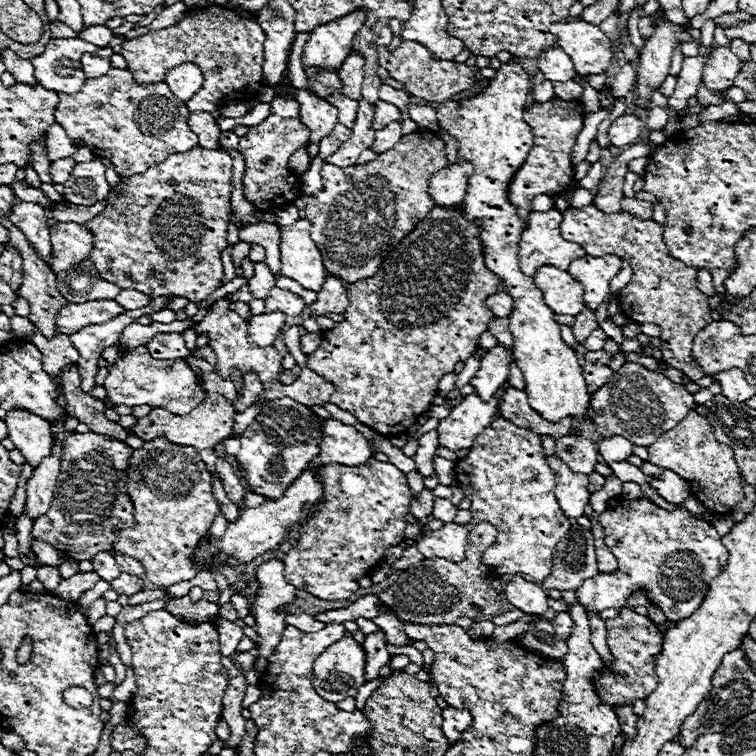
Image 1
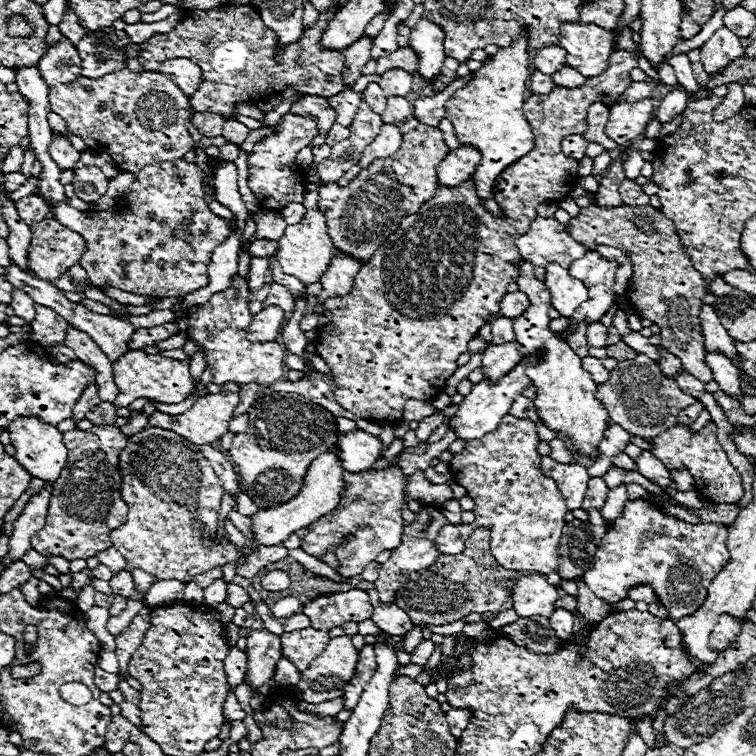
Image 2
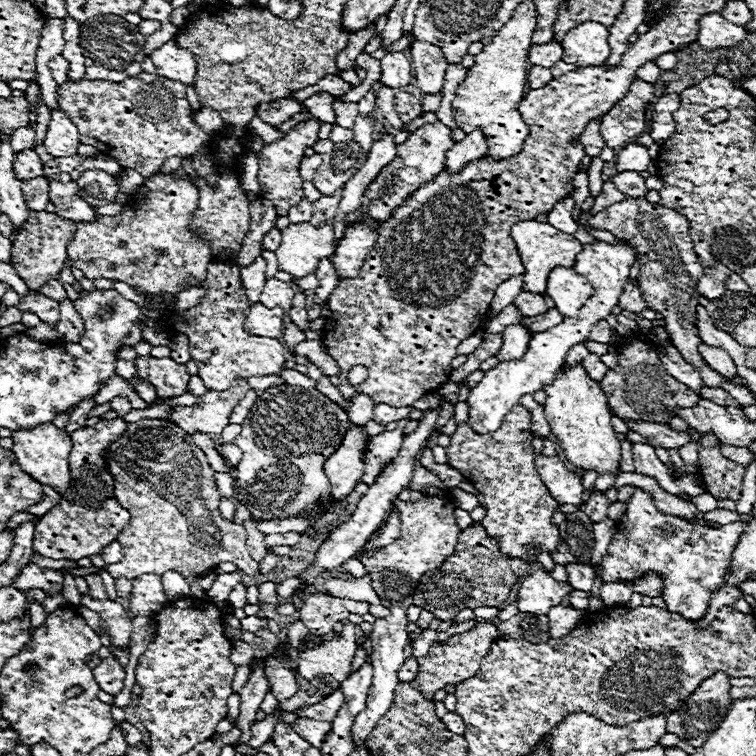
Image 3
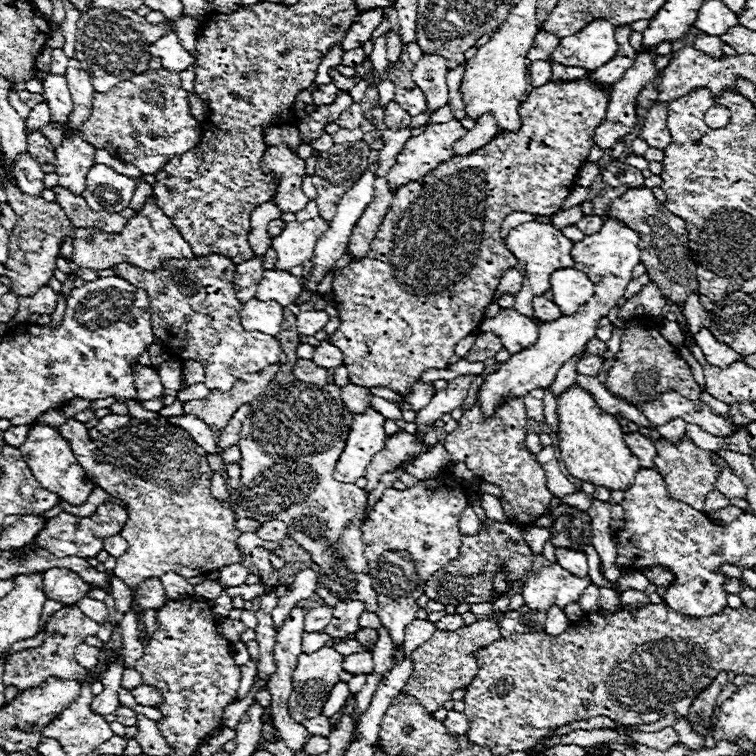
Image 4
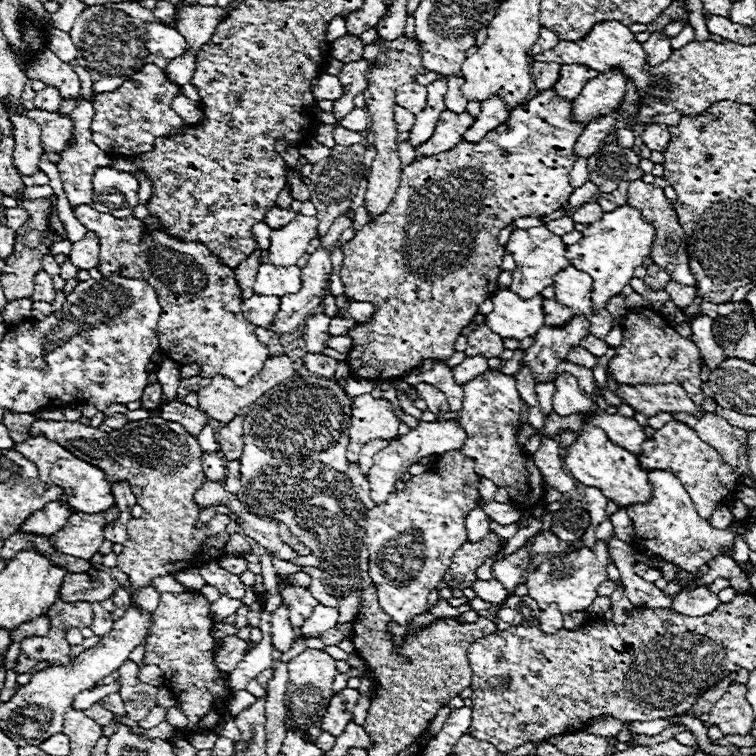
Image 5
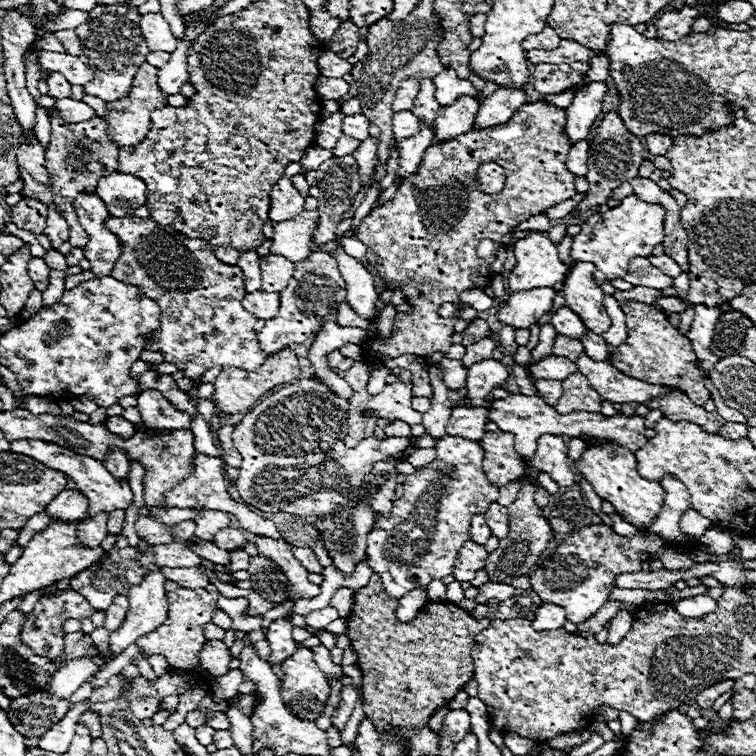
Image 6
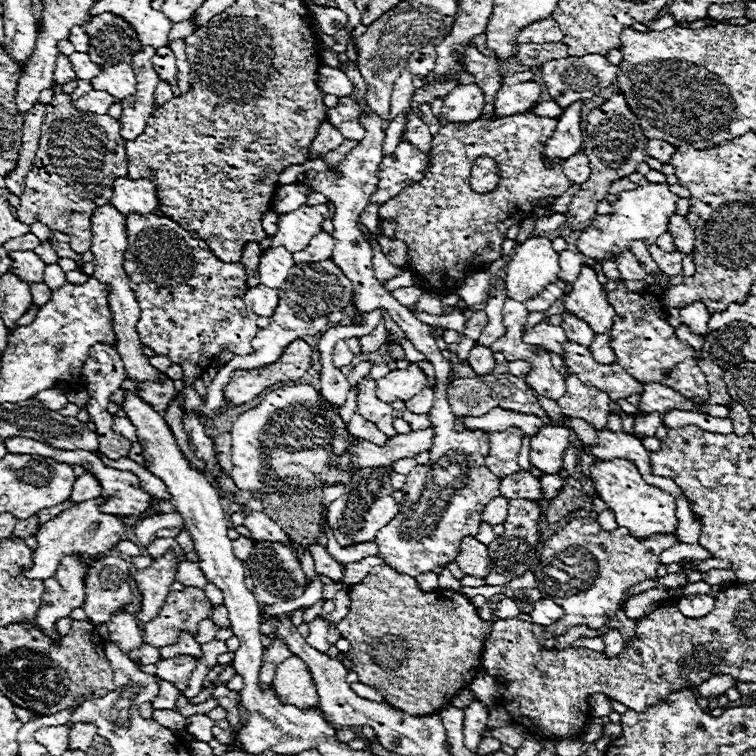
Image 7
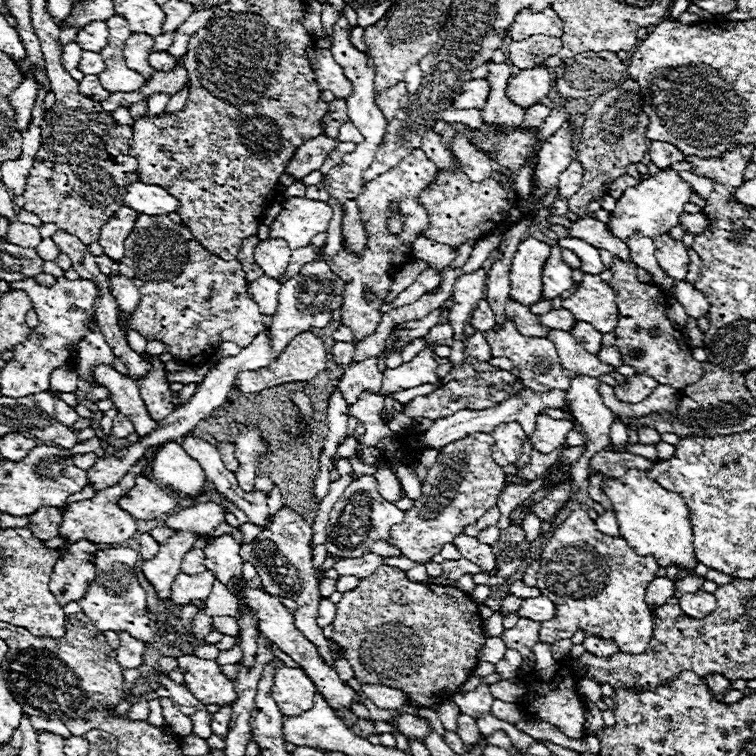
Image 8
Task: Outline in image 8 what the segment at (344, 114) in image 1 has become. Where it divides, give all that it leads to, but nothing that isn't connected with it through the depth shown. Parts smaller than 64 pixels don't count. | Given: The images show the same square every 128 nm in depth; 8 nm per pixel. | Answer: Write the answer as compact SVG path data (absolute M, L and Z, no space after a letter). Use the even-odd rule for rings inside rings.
M346 122L342 128L340 128L340 136L338 136L340 142L354 142L354 144L360 144L364 140L362 132L352 124L352 122Z

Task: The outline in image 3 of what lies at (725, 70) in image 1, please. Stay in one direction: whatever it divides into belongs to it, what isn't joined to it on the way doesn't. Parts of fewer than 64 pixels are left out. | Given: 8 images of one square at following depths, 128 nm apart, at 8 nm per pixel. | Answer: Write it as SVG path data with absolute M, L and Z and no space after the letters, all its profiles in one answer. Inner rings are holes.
M706 14L700 18L698 42L706 50L716 50L720 46L736 46L746 38L746 28L726 20L722 14Z

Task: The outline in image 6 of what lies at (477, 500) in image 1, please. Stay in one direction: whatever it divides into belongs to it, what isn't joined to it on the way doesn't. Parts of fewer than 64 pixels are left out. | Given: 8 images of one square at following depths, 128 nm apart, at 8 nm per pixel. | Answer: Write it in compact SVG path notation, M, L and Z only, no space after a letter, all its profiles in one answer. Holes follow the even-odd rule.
M494 358L470 366L466 378L466 390L472 406L490 406L490 402L486 402L486 394L494 386L502 386L506 378L508 378L506 366ZM488 424L486 432L488 434L480 438L480 444L486 452L482 468L490 482L504 486L512 480L522 480L524 460L514 450L514 434L498 430L496 424Z

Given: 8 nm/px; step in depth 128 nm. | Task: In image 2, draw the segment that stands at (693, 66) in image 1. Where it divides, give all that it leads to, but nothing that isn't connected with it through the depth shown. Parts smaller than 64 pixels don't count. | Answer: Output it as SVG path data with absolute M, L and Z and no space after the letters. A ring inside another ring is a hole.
M678 90L670 92L660 100L660 106L654 110L654 118L658 118L660 124L668 124L686 110L686 104L688 104L686 92L678 92Z

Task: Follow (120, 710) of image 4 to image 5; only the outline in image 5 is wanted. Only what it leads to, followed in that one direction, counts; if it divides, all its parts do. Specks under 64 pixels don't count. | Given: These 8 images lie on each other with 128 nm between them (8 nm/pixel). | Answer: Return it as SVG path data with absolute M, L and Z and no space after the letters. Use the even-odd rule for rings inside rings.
M112 692L112 694L104 696L100 702L104 704L104 708L108 708L108 710L114 712L114 714L120 714L120 716L126 714L126 712L124 712L124 702L122 702L122 698L120 698L118 692Z

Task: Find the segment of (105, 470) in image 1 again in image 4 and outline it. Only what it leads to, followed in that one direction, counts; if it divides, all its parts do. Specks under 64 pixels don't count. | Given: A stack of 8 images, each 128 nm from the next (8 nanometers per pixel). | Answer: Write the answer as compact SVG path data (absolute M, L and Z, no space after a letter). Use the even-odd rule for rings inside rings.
M108 414L108 416L104 416L104 418L98 420L98 424L90 430L90 436L92 436L92 438L106 436L106 434L114 432L116 428L120 428L122 424L126 424L128 420L130 420L128 414L126 414L126 416L120 416L120 414ZM102 504L102 506L96 508L96 514L88 516L88 518L80 518L80 516L62 512L56 518L48 520L46 528L34 538L34 542L40 548L52 552L58 558L66 558L66 556L90 558L90 556L96 556L104 548L104 540L110 534L116 534L116 532L122 530L126 518L128 518L128 512L122 506L118 506L118 504Z

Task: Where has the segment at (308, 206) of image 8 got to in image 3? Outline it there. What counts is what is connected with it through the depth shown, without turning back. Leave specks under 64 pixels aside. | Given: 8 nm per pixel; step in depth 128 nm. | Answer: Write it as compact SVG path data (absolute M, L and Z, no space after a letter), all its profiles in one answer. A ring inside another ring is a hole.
M342 188L330 198L322 196L320 200L314 202L314 214L308 224L290 224L288 228L282 230L282 242L276 250L280 270L284 270L296 278L302 278L306 274L312 274L322 258L334 254L334 216L338 210L340 196L342 196Z

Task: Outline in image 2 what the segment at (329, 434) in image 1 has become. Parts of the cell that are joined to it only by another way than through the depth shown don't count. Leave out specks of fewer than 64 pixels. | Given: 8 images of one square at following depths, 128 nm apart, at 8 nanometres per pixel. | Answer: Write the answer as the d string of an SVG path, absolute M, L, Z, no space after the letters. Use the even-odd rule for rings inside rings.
M364 430L338 434L338 450L340 460L346 472L362 472L370 470L382 456L382 442L378 436L372 436Z

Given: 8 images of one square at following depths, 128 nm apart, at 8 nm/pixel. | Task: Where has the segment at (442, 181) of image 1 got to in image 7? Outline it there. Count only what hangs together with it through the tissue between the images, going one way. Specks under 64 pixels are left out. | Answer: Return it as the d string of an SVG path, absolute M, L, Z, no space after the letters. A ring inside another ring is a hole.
M534 80L518 82L510 86L502 86L496 94L496 108L494 118L502 116L514 116L526 110L532 110L542 94L542 86Z

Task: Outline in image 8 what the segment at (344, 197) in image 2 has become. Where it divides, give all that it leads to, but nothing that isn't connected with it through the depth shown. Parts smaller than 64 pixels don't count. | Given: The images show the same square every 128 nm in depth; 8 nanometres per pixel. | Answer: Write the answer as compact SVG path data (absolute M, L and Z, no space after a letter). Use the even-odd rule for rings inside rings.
M486 78L468 80L462 86L462 92L454 96L454 108L484 108L490 94L490 84Z

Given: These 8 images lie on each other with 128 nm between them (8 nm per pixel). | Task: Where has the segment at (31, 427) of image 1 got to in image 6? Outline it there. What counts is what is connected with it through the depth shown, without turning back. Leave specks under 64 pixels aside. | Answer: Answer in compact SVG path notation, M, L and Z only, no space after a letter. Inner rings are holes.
M14 440L10 442L10 452L16 452L16 454L26 454L30 458L36 458L40 462L44 462L46 466L54 468L54 470L60 470L64 474L68 474L74 482L76 482L76 488L88 496L88 514L94 516L98 512L112 512L112 510L126 510L132 506L132 500L134 500L134 494L130 490L130 484L128 480L124 482L118 482L106 468L100 460L94 460L90 456L82 456L82 454L76 454L68 448L62 448L62 446L56 446L52 442L44 442L44 440Z

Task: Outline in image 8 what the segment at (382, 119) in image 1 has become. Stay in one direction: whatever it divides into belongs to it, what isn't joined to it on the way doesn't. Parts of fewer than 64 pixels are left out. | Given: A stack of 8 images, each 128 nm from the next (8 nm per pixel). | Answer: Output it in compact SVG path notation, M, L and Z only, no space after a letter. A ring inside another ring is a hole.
M400 81L396 86L390 86L390 88L384 88L382 92L376 92L374 102L376 102L376 106L380 106L384 118L392 120L394 112L398 110L398 104L400 104L402 96L406 96L406 94L408 94L406 83Z

